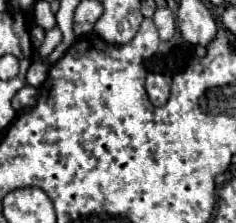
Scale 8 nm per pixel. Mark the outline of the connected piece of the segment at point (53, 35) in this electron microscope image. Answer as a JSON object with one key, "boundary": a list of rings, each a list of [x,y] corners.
{"boundary":[[[54,28],[54,30],[50,30],[50,32],[46,32],[46,38],[44,38],[44,42],[42,42],[42,46],[40,46],[40,52],[38,52],[38,56],[44,60],[44,58],[48,58],[48,54],[60,44],[60,40],[62,40],[62,32],[58,30],[58,28]]]}

